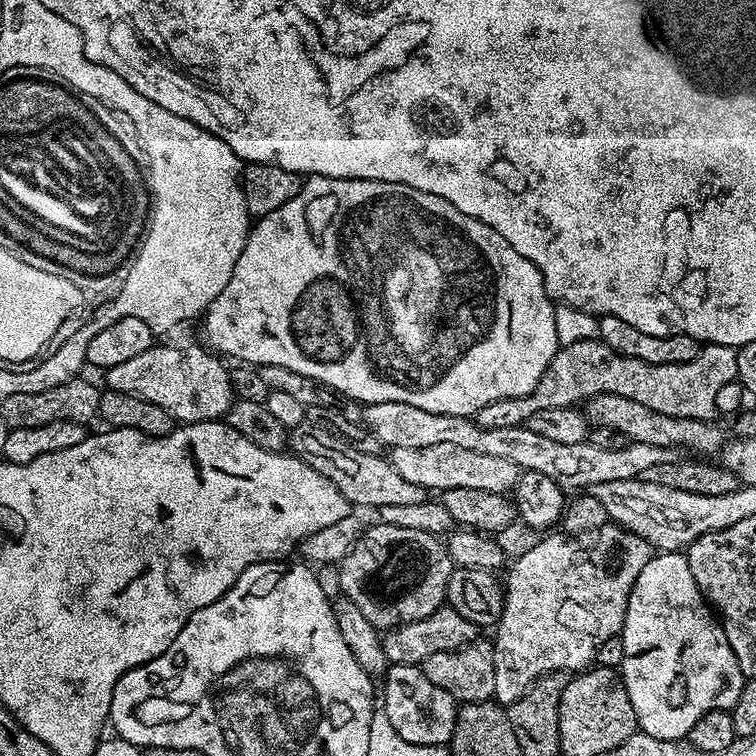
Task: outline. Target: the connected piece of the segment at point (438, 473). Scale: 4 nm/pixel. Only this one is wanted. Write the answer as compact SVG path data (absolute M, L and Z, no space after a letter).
M446 442L438 446L421 448L393 448L390 459L394 470L398 470L398 474L402 474L406 482L414 482L414 486L422 486L426 490L437 488L436 492L440 494L452 487L508 494L515 489L522 471L517 464L507 458L477 454L475 450L466 450L462 446L449 446Z

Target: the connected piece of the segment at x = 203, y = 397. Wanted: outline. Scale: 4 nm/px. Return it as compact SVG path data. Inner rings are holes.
M157 343L150 350L122 362L122 366L107 369L107 387L114 392L134 394L162 406L173 421L199 424L201 420L220 420L227 417L234 403L229 369L223 368L221 357L207 347L179 348L176 344Z

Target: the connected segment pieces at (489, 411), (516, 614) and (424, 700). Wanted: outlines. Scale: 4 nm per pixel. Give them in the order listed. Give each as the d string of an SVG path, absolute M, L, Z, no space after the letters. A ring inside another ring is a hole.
M599 338L557 347L546 374L538 380L538 386L525 396L502 398L482 406L475 414L478 426L486 430L503 430L506 426L527 425L538 410L554 410L554 406L583 405L585 400L598 394L618 394L622 398L634 398L658 414L670 414L670 418L694 418L695 420L717 419L715 396L725 384L724 356L726 349L721 344L704 344L698 358L681 364L651 364L638 358L626 358Z
M608 522L604 527L600 528L595 533L596 541L593 544L575 544L575 539L569 538L567 535L559 534L560 536L552 536L556 534L548 534L545 540L540 540L537 544L532 544L516 561L507 569L508 584L503 585L504 589L504 609L500 615L500 623L495 625L494 643L492 649L494 650L494 700L495 703L501 706L507 706L518 702L518 698L522 698L522 694L526 694L530 690L530 686L534 686L534 682L540 676L545 676L551 672L567 672L569 674L575 673L577 670L584 670L595 661L596 651L598 646L602 646L602 642L606 642L606 638L614 638L619 636L623 627L624 619L626 618L626 606L630 598L630 590L634 586L634 582L638 578L638 574L642 574L642 566L646 566L646 562L650 562L654 555L652 545L647 544L646 541L638 534L628 532L625 528L621 528L619 524Z
M393 664L384 674L382 683L384 683L382 710L386 714L386 718L390 718L390 726L394 726L394 730L398 730L401 738L406 738L406 742L414 742L418 746L451 745L458 702L450 694L446 694L446 690L434 686L434 682L430 682L430 678L426 678L423 667L415 664Z

